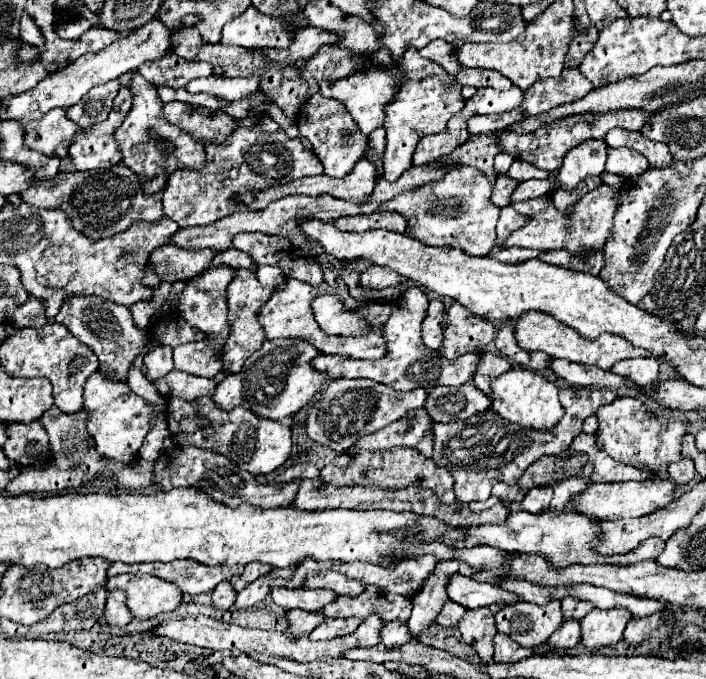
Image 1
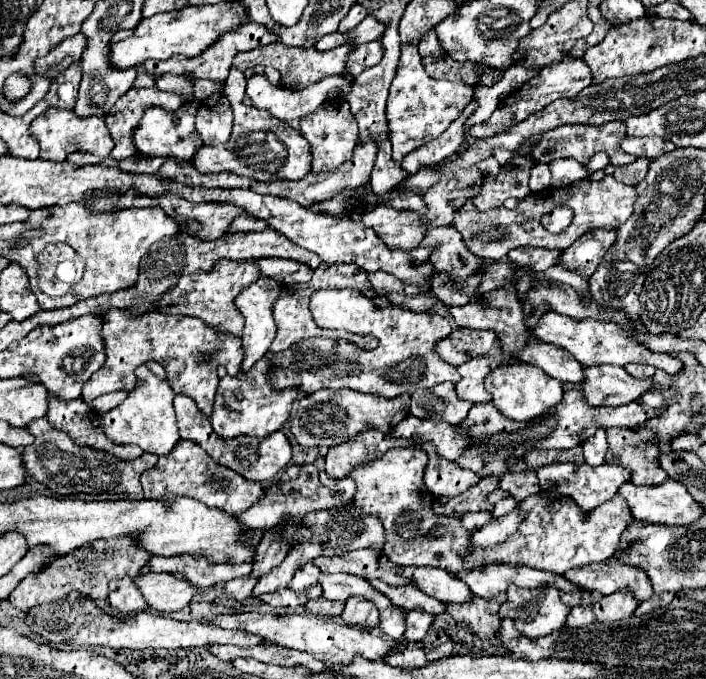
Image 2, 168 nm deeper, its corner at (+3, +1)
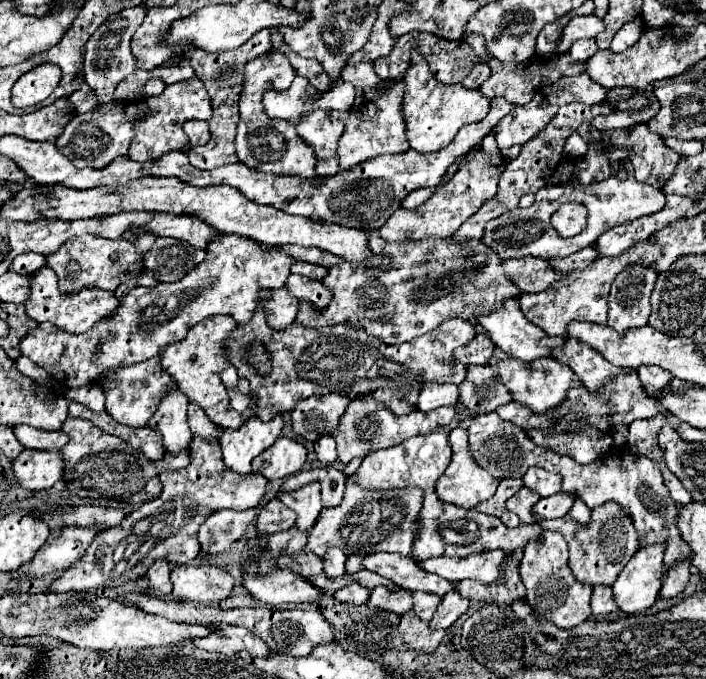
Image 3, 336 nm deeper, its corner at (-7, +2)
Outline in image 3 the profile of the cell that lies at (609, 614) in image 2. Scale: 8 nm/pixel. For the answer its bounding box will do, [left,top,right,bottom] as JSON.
[613,543,665,613]

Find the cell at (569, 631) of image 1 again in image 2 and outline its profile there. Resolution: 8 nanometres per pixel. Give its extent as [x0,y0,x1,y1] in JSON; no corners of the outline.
[567,606,595,628]

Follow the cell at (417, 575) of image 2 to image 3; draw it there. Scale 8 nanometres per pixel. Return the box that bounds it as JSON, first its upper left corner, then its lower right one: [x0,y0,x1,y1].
[363,553,453,595]

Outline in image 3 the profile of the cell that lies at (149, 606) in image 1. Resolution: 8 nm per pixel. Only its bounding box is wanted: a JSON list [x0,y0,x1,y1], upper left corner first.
[171,561,233,603]

